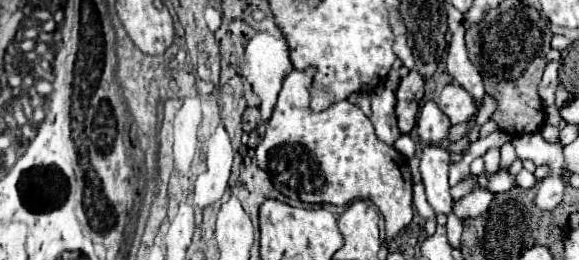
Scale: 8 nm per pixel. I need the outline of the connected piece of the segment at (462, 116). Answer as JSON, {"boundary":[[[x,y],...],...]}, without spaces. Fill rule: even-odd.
{"boundary":[[[459,84],[445,86],[437,104],[449,116],[451,124],[467,122],[467,118],[477,110],[477,106],[473,104],[473,98]]]}

